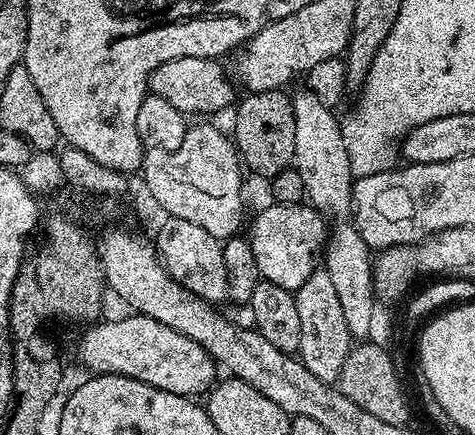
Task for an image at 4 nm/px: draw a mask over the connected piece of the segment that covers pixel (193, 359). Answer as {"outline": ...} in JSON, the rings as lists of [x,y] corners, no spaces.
{"outline":[[[134,312],[129,316],[90,326],[83,332],[78,354],[90,372],[128,376],[164,392],[187,396],[205,395],[215,385],[216,363],[201,344],[143,314]]]}

